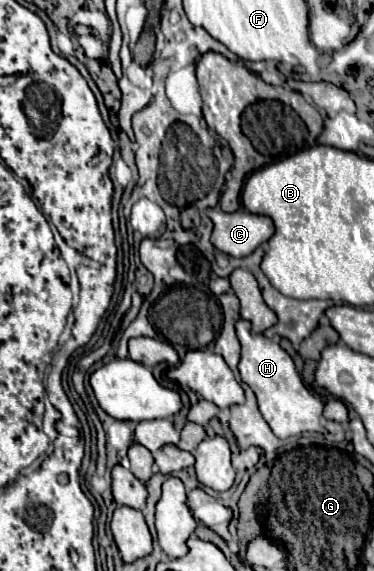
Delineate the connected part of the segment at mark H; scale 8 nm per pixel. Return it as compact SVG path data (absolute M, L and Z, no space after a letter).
M248 320L236 322L236 334L242 344L242 358L238 364L242 380L254 390L258 398L258 408L268 422L270 430L278 438L290 438L302 432L324 432L320 422L322 416L321 398L304 386L299 372L294 368L292 358L282 350L282 346L264 334L252 334Z

